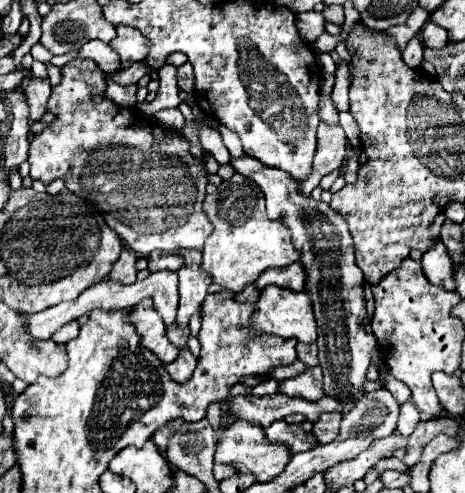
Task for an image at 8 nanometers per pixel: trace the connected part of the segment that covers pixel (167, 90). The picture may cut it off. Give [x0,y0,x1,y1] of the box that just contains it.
[136,64,180,116]

